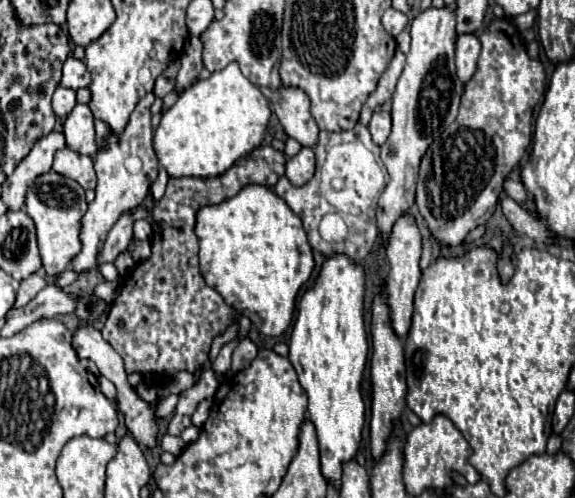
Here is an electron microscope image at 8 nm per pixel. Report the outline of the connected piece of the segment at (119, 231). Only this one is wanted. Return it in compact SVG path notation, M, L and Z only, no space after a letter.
M137 207L125 215L121 215L121 219L113 225L113 229L109 231L105 243L103 243L103 249L99 251L97 255L97 265L103 265L103 263L113 263L117 259L119 253L123 253L133 237L133 221L137 219L143 219L147 215L147 211L143 207Z

